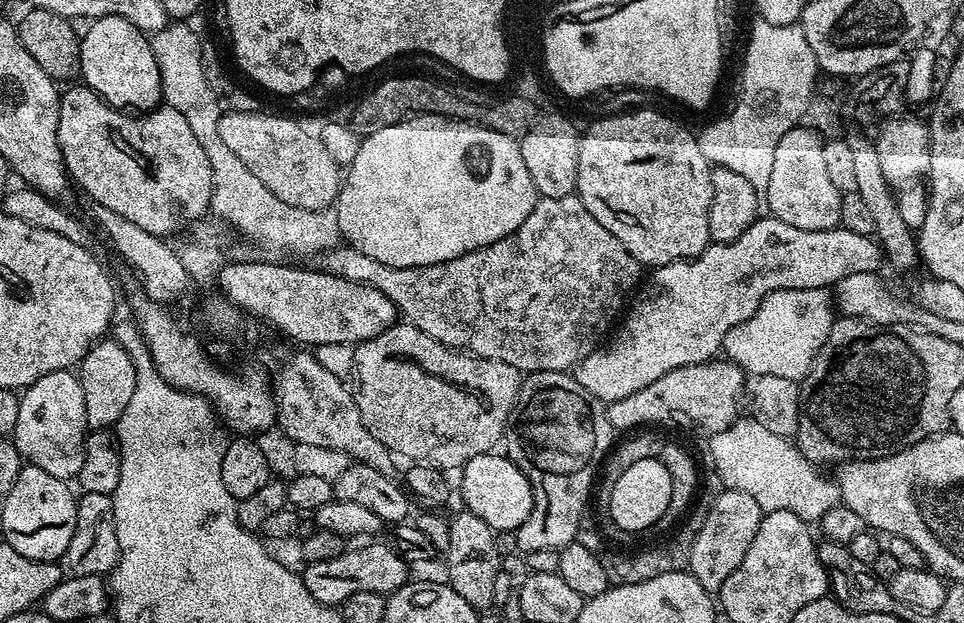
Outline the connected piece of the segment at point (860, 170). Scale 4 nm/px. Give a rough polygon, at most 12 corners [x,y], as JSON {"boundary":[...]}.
{"boundary":[[851,135],[858,181],[874,236],[894,269],[918,266],[914,229],[902,222],[882,178],[875,143]]}

